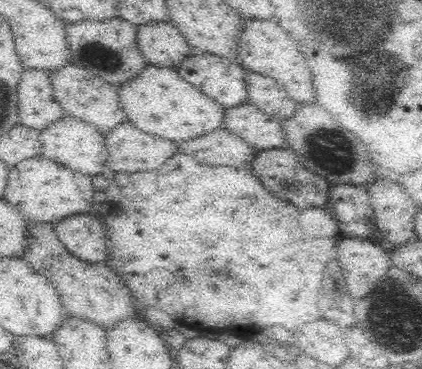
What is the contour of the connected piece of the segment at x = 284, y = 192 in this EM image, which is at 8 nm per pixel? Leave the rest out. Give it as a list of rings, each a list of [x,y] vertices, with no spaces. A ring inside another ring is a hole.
[[[270,148],[266,151],[260,151],[256,154],[254,162],[252,162],[252,170],[254,174],[262,181],[262,184],[276,194],[278,198],[288,201],[288,203],[302,208],[310,208],[312,206],[322,207],[327,203],[329,198],[329,183],[322,180],[321,176],[310,172],[304,162],[288,148]]]

